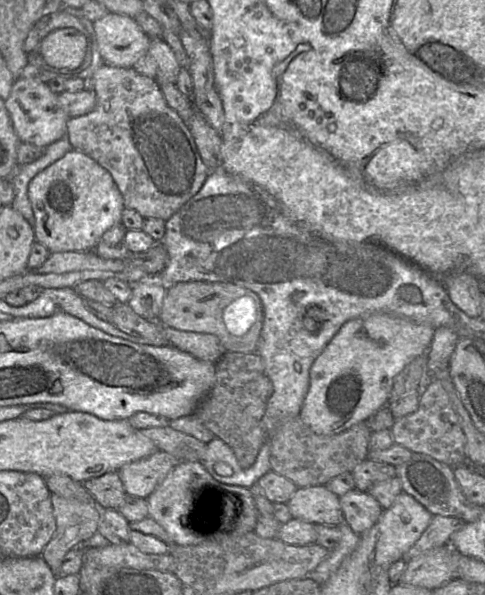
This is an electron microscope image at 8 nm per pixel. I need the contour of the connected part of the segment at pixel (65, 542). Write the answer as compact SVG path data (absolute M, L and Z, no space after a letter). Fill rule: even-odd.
M57 494L51 495L51 503L56 530L41 557L56 576L70 549L81 546L97 532L101 511L96 503L84 503Z

